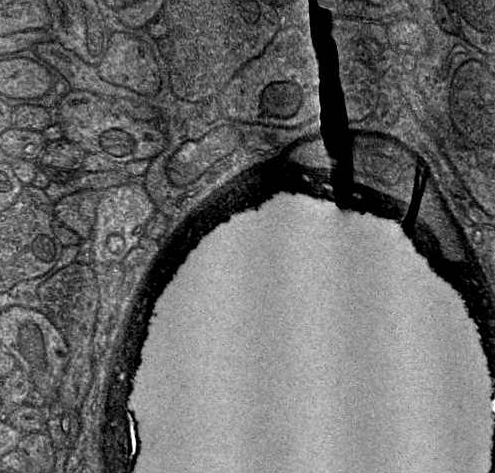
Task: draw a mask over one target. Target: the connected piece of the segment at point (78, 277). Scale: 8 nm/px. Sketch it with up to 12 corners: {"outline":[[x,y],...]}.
{"outline":[[93,266],[43,282],[40,312],[69,360],[57,400],[79,411],[93,379],[99,303]]}

